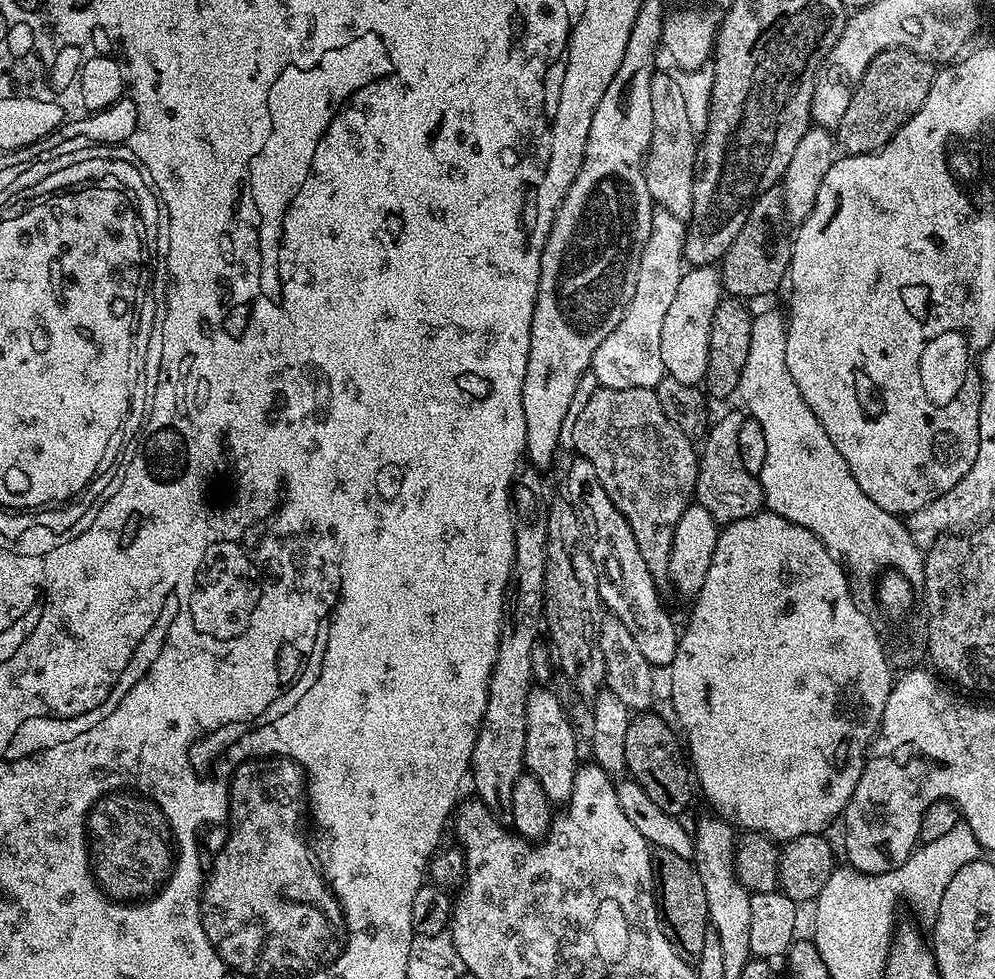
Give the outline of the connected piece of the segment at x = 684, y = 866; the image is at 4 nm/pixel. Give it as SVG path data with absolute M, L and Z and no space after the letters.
M660 852L654 860L654 891L658 897L658 911L677 949L688 958L699 956L702 942L706 942L706 934L710 931L710 921L706 890L695 863L678 854Z

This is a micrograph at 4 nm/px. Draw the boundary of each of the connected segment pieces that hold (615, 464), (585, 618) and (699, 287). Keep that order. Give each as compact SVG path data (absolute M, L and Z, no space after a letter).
M597 387L596 392L590 394L590 402L586 402L586 406L582 406L580 413L571 421L570 432L571 428L575 455L594 466L598 482L610 496L610 501L624 515L637 539L638 549L642 550L642 562L646 562L646 570L650 570L653 578L667 577L676 523L678 518L682 518L688 505L693 503L696 491L696 475L700 466L697 449L692 449L693 441L682 430L678 430L678 426L674 426L674 422L670 422L666 414L662 414L662 402L658 402L656 393L651 388Z
M561 498L557 504L549 503L542 624L546 636L556 647L556 660L565 678L580 698L595 698L606 684L602 651L599 650L600 621L605 615L600 599L600 579L586 539L585 523L567 499Z
M692 268L683 273L675 291L674 302L666 311L662 323L661 360L667 376L678 382L699 385L708 369L708 351L710 350L710 322L714 310L722 299L719 271L712 268Z

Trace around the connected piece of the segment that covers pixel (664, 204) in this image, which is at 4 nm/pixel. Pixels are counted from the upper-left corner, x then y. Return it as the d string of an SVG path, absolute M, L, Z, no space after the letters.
M671 78L660 79L653 79L650 86L650 110L654 110L654 122L652 123L652 137L648 147L648 155L644 157L644 177L653 201L659 207L665 208L674 218L687 221L692 214L692 187L696 181L695 162L698 136L690 126L685 100L682 99L678 86Z

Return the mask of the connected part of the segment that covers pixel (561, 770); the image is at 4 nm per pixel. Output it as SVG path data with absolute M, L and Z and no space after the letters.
M533 687L526 698L526 750L524 751L524 768L527 775L538 778L546 798L553 805L563 805L572 793L574 774L578 767L574 730L568 721L568 709L565 701L560 701L548 688Z

